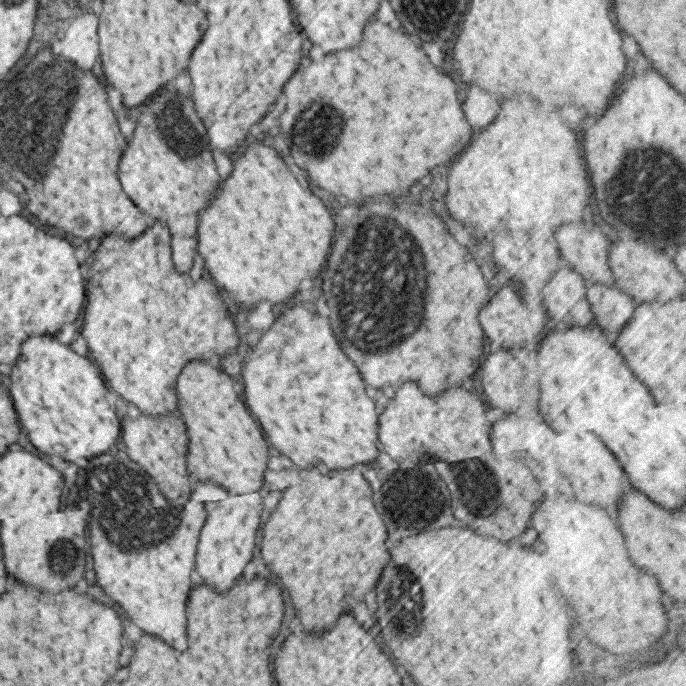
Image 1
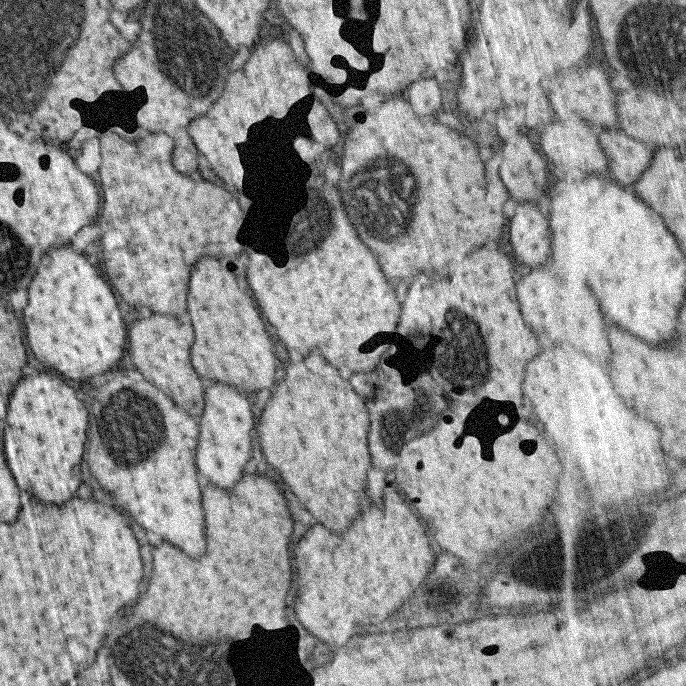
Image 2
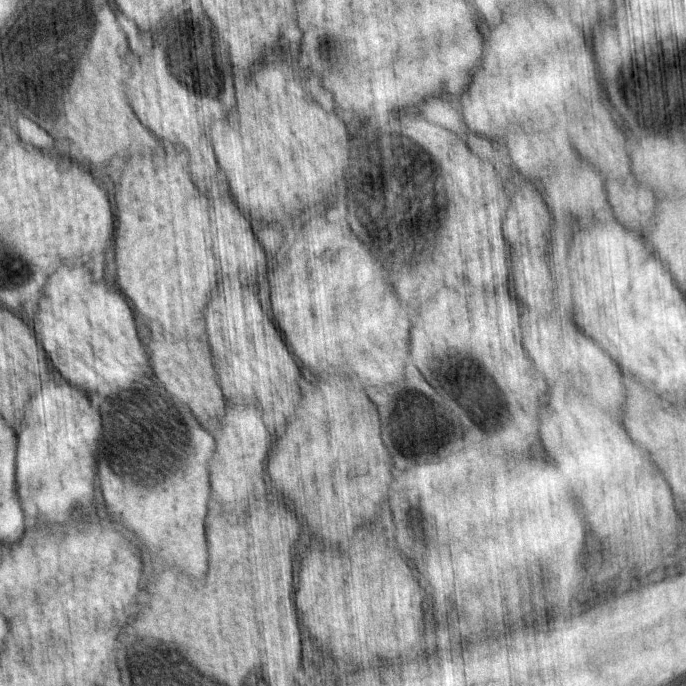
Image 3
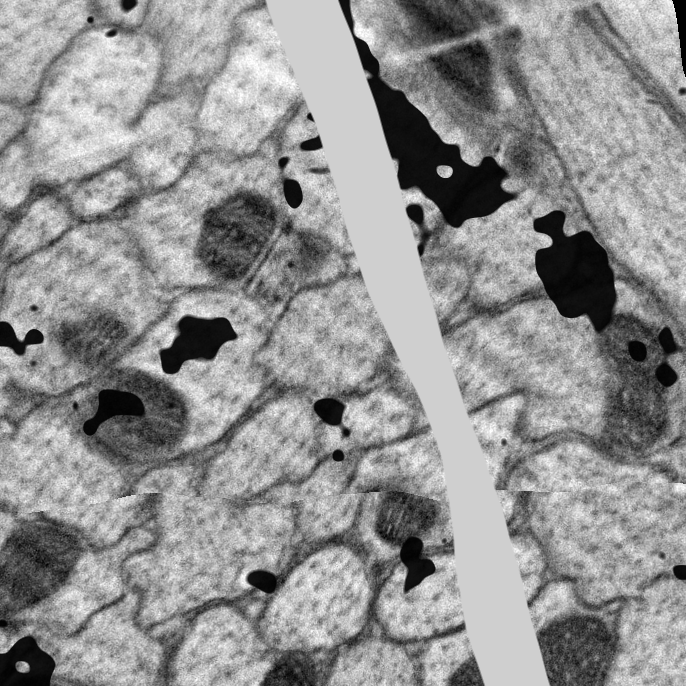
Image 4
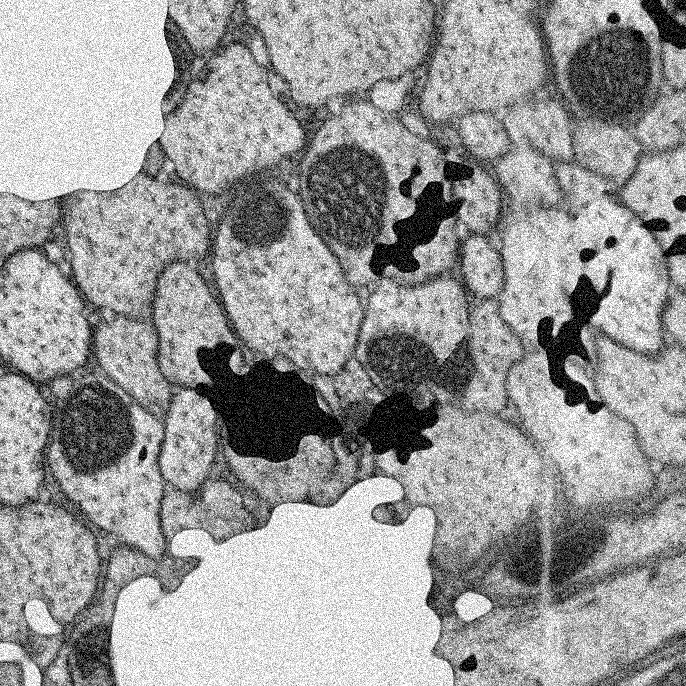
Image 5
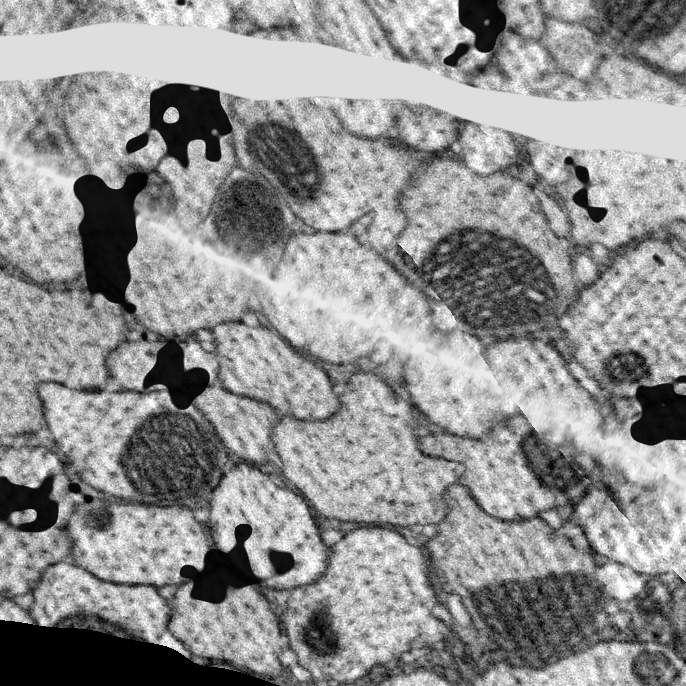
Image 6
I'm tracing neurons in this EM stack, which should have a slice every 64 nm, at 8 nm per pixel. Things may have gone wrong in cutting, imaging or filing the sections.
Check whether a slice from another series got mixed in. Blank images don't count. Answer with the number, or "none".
none

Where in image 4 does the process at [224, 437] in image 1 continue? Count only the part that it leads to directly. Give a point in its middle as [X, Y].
[276, 446]

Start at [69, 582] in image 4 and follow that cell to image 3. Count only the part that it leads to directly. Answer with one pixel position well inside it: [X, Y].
[176, 94]

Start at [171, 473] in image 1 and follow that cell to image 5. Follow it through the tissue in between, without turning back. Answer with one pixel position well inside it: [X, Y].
[125, 350]

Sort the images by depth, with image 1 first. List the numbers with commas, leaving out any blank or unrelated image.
1, 6, 3, 5, 2, 4

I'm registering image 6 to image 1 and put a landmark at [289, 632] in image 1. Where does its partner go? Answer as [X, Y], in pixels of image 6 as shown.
[71, 274]

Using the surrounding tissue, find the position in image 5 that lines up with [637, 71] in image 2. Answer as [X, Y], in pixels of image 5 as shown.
[590, 94]

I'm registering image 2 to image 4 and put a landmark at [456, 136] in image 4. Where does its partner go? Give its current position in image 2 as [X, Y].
[478, 530]

